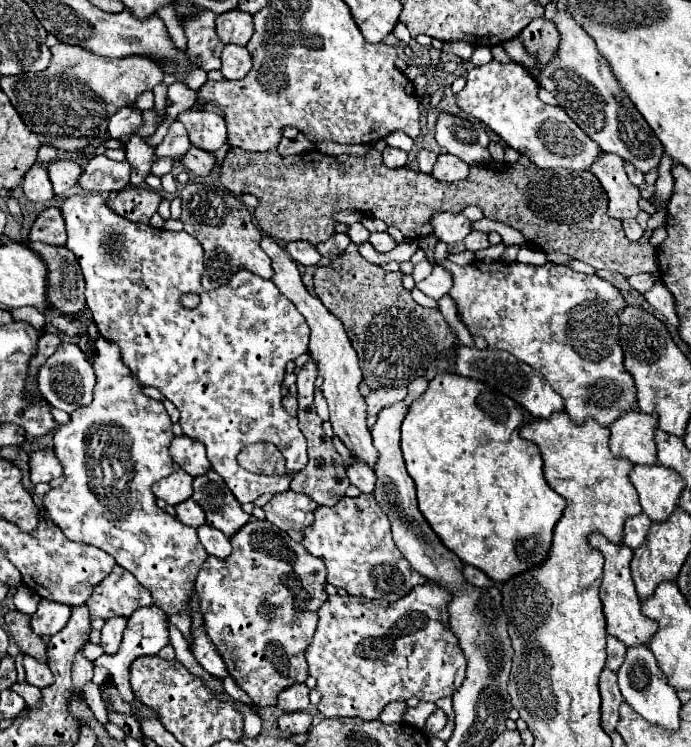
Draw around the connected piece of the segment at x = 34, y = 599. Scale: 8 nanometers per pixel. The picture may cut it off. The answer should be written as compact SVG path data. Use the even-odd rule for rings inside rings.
M19 584L15 596L13 596L13 602L15 602L15 608L19 612L25 612L25 614L33 614L37 610L37 602L39 602L39 594L31 592L31 588L25 586L25 584Z

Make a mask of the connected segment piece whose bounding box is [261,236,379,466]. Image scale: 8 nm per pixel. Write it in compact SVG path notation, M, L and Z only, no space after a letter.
M263 238L261 240L263 250L267 252L267 256L273 262L273 282L275 286L283 292L283 296L287 296L297 310L305 316L307 324L309 324L309 356L317 362L319 374L325 378L323 380L323 396L329 404L329 412L331 412L331 424L333 424L333 432L347 444L347 448L357 454L359 458L363 458L369 466L375 466L377 462L377 450L373 446L371 440L371 430L367 426L367 406L365 406L365 398L359 394L357 386L363 380L361 378L361 368L359 368L359 358L357 352L351 346L349 336L345 334L343 324L321 304L321 300L317 296L311 296L307 292L307 288L301 282L301 274L297 270L297 264L293 262L293 258L273 240L273 238Z

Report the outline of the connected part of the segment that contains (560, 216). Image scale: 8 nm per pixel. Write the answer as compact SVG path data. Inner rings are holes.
M231 148L231 150L227 152L227 156L225 156L225 160L223 160L219 178L221 178L221 184L223 184L227 190L231 190L235 196L241 196L241 194L253 194L253 196L257 196L257 198L259 198L259 206L255 208L255 220L257 220L257 226L259 226L263 232L267 232L267 236L273 236L273 238L277 238L277 240L285 240L285 242L307 240L307 242L311 242L313 246L317 246L319 242L325 242L327 238L331 238L331 236L335 234L335 224L337 224L337 222L335 222L335 214L341 212L341 210L357 210L357 212L369 214L369 216L373 216L373 218L383 220L387 226L395 226L395 228L399 228L407 240L417 240L417 238L429 236L429 234L433 232L433 228L431 228L431 224L429 224L429 218L431 218L433 212L461 212L465 206L477 206L477 208L483 210L485 218L489 218L489 220L499 220L499 222L507 222L509 226L513 226L515 230L519 230L519 232L527 238L527 242L533 244L533 246L539 246L539 248L547 254L547 260L553 262L553 264L565 264L569 258L577 258L577 260L583 260L583 262L591 264L593 268L605 268L605 270L611 270L611 272L619 272L619 274L623 274L623 276L627 276L627 278L633 276L633 274L655 272L655 270L657 270L657 256L655 256L657 252L655 252L655 246L651 246L649 242L629 242L629 240L625 238L625 232L623 232L621 222L615 220L615 218L609 218L609 216L607 216L607 194L605 194L605 190L601 188L599 180L597 180L591 172L575 172L575 170L563 170L563 168L559 168L559 170L543 170L543 168L535 166L527 156L521 156L521 160L519 160L515 166L507 166L501 174L495 172L493 166L471 166L467 178L457 180L457 182L449 182L449 184L447 184L447 182L439 182L439 180L435 180L431 174L413 172L413 170L407 170L407 168L395 168L395 170L391 170L391 168L387 168L387 166L383 164L383 160L381 160L381 152L377 152L375 148L371 148L367 160L361 160L361 158L357 158L357 156L349 156L349 160L347 160L345 164L339 164L333 156L327 156L327 154L319 152L319 150L307 150L307 152L299 154L299 156L287 156L287 158L285 158L285 156L279 156L277 150L267 150L267 152L261 152L261 154L259 154L259 152L247 152L247 150L241 150L241 148Z

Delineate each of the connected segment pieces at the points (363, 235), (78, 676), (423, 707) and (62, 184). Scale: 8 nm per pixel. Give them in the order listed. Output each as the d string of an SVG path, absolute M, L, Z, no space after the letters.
M351 224L349 226L349 230L347 230L347 234L351 236L351 240L357 244L357 246L361 246L363 242L369 242L369 236L371 236L371 232L363 226L363 224Z
M77 652L75 662L73 662L73 684L75 684L75 690L81 700L85 700L83 688L87 684L91 684L91 680L93 680L93 664L87 658L83 658L81 652Z
M419 702L417 708L407 708L403 720L415 728L423 728L425 720L435 712L435 708L437 708L435 702Z
M57 160L49 164L49 180L57 196L63 196L69 190L73 190L79 176L81 176L81 168L71 160Z

